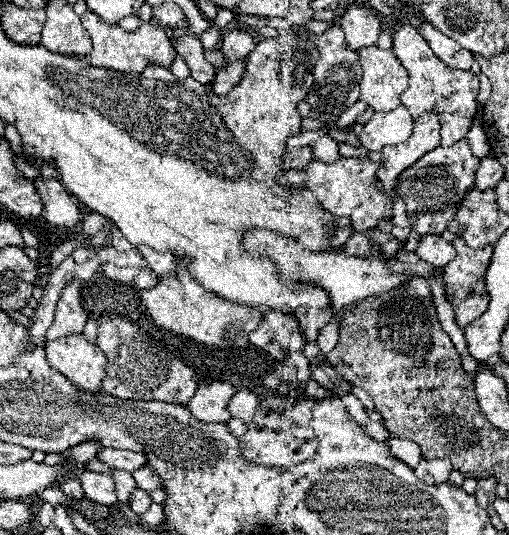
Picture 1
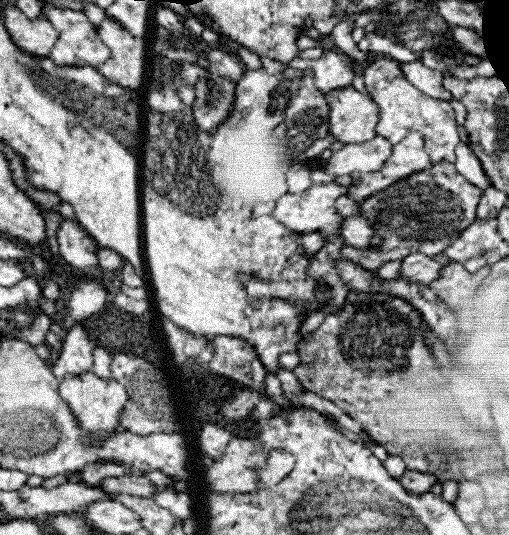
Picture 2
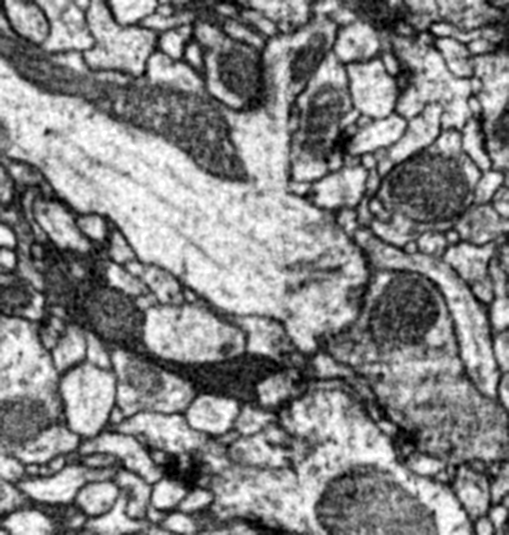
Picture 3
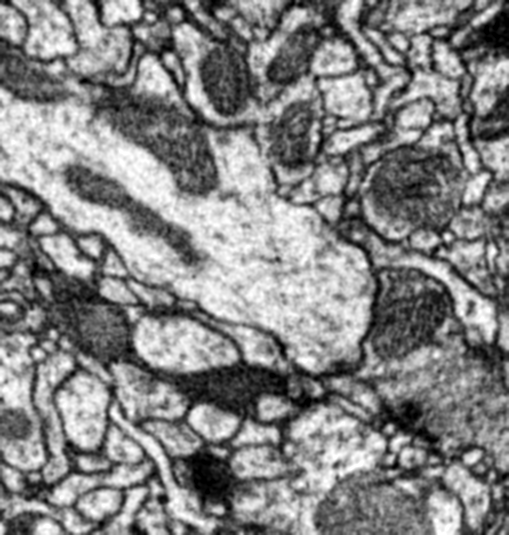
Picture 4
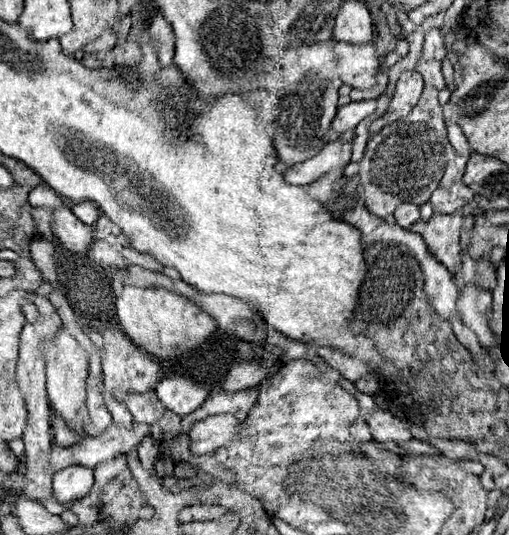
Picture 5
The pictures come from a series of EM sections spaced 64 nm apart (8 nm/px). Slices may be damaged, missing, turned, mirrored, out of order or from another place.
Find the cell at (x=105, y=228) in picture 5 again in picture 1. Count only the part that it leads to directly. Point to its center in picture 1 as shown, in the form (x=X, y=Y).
(x=119, y=243)

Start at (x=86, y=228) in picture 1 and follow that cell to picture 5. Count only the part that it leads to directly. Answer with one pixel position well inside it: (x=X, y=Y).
(x=89, y=212)

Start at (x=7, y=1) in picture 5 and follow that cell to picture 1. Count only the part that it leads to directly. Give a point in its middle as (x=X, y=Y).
(x=24, y=26)

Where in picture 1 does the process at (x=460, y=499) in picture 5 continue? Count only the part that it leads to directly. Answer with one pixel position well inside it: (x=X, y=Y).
(x=485, y=489)

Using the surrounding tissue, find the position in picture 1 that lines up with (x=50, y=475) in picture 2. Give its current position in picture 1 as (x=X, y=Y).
(x=51, y=451)

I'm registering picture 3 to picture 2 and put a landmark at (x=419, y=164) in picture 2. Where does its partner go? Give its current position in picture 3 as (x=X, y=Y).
(x=430, y=141)

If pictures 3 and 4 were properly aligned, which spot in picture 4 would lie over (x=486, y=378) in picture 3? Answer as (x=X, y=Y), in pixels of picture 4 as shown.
(x=494, y=375)

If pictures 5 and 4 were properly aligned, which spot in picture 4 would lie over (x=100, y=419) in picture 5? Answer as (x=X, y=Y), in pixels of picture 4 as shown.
(x=126, y=448)

